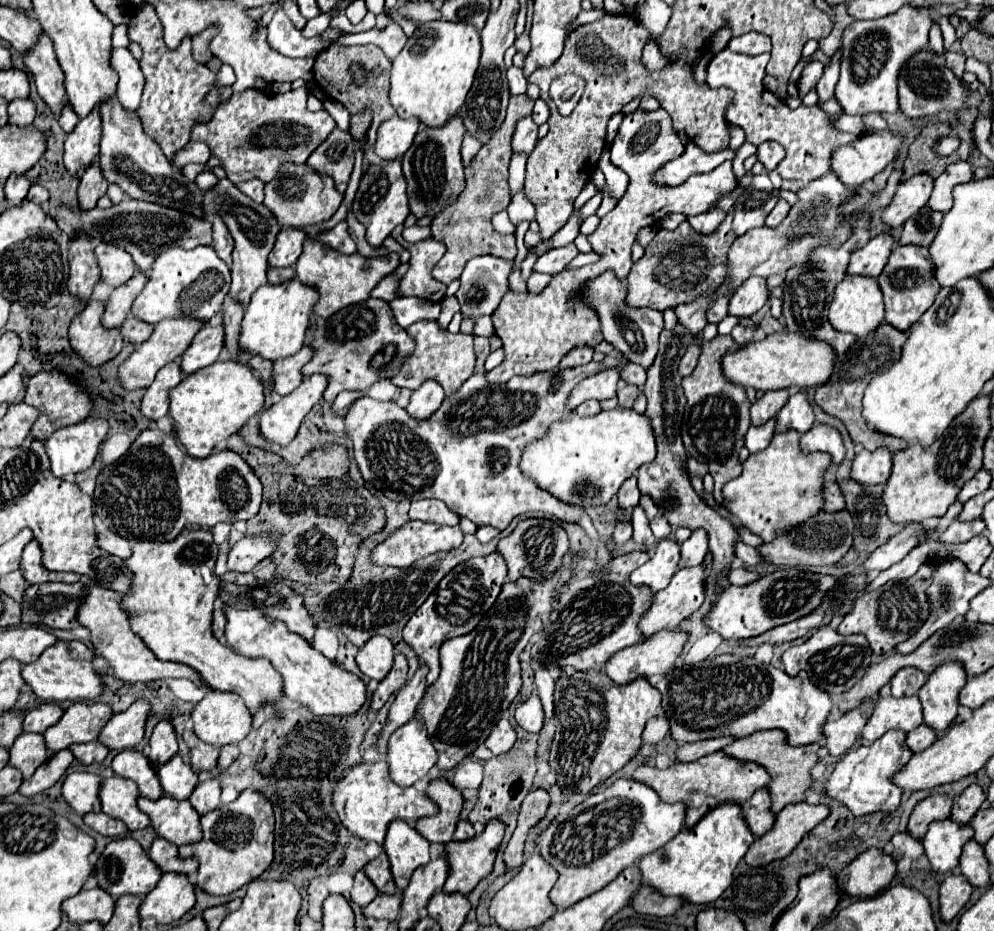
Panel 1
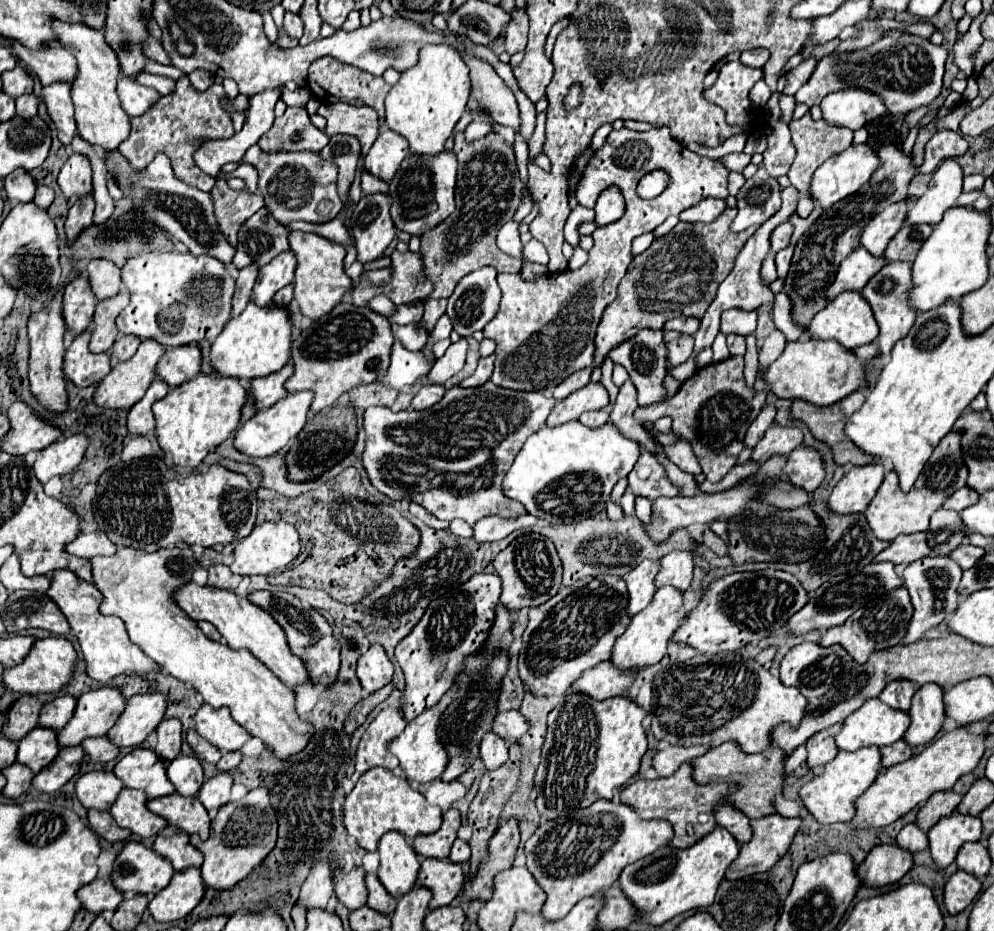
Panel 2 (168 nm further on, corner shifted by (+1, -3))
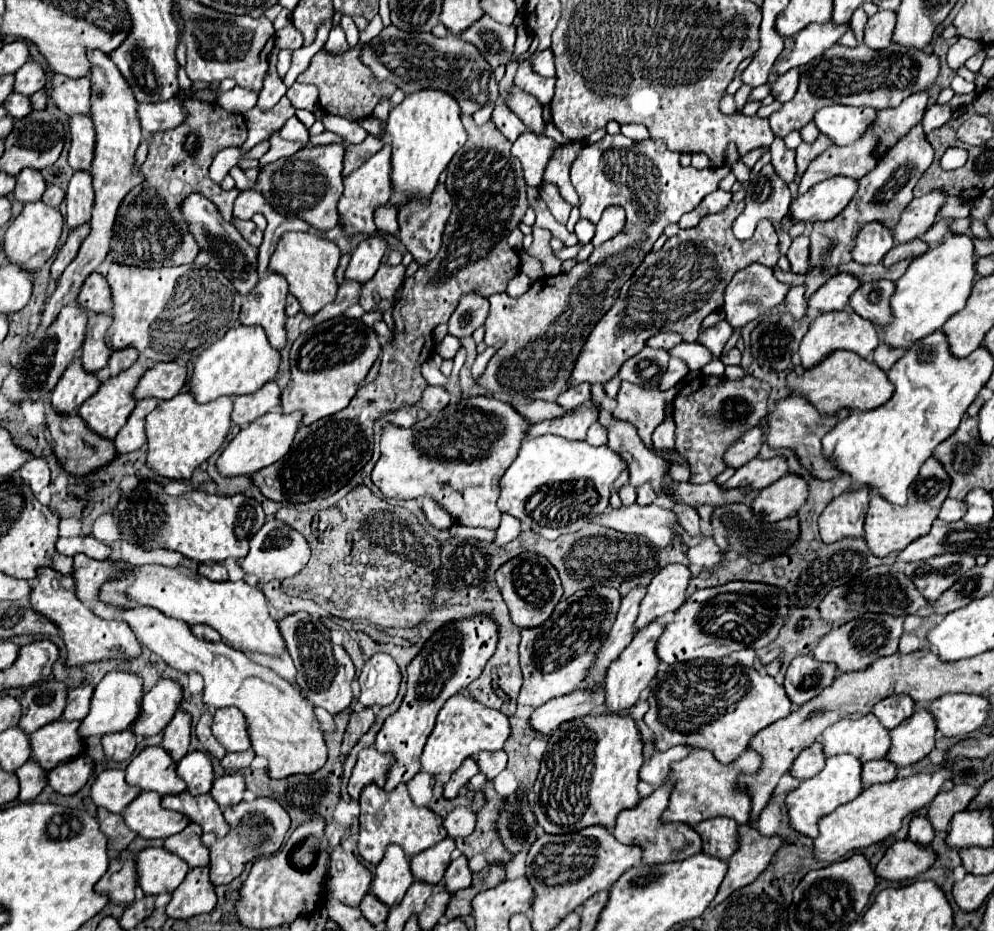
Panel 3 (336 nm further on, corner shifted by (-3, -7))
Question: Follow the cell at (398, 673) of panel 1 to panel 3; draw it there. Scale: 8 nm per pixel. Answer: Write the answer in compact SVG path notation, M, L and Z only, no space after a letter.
M359 709L359 711L351 713L351 719L349 719L349 725L345 731L345 739L343 739L343 747L341 747L341 753L345 757L351 753L353 745L361 739L361 735L365 735L369 731L373 721L375 721L375 715L371 709Z

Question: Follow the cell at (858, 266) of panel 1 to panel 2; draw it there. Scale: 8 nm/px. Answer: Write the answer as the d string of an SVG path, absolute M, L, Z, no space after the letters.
M865 247L855 249L839 267L833 285L827 289L827 299L837 297L841 291L861 291L869 279L881 271L885 257L871 255Z

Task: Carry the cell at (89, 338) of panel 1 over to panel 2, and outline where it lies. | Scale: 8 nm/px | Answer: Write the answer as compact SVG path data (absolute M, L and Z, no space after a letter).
M87 329L73 339L73 343L65 353L63 373L77 387L89 387L93 383L99 383L111 371L109 353L89 351L89 341L91 341L91 331Z

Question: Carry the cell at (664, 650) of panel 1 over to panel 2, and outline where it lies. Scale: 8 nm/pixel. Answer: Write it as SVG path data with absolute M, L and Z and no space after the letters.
M603 661L597 667L585 671L571 685L569 693L573 693L573 691L585 693L597 701L607 699L607 697L617 697L617 695L623 695L625 691L631 689L637 675L639 675L637 669L623 673L623 671L617 671L617 667L611 661Z

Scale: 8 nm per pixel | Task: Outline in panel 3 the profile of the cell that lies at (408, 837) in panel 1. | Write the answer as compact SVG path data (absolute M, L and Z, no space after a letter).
M389 845L383 861L375 869L371 893L387 907L395 907L401 903L411 883L413 875L403 849L399 845Z

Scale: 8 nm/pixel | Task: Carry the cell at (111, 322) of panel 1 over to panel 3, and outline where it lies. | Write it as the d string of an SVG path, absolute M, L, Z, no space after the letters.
M89 315L87 335L85 335L83 353L81 353L81 363L89 373L103 369L109 361L111 349L105 343L105 333L107 333L109 325L111 325L109 315Z

